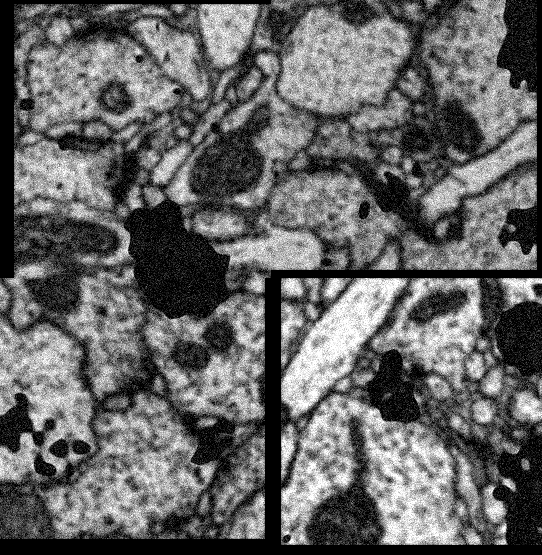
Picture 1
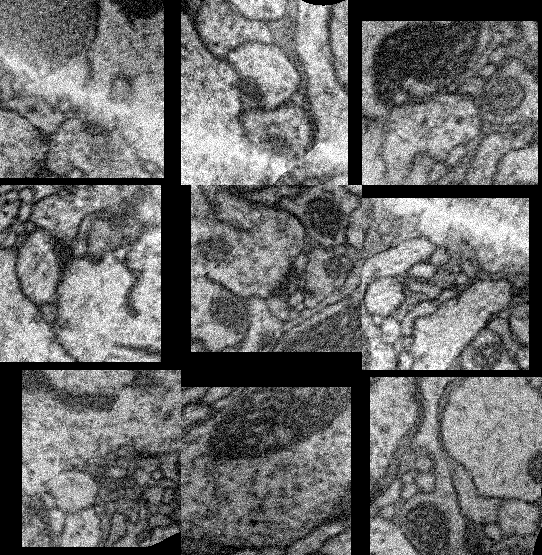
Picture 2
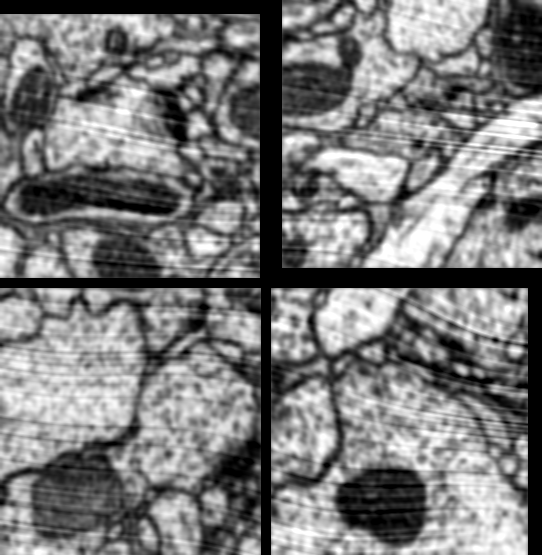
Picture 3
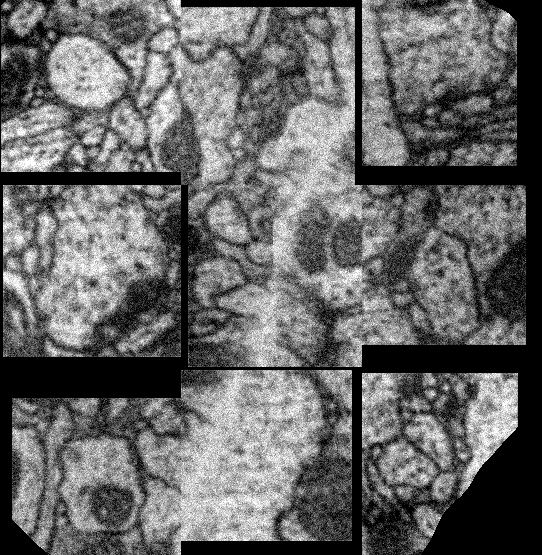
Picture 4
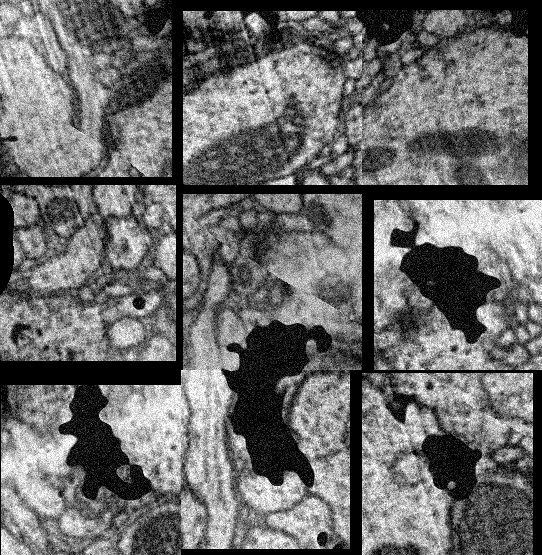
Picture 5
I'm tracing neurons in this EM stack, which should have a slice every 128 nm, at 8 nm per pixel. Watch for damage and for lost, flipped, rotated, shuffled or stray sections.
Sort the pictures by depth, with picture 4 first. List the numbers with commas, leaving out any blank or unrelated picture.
4, 3, 1, 5, 2

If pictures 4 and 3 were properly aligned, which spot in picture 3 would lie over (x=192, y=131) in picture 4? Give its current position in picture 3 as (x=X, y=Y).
(x=350, y=81)

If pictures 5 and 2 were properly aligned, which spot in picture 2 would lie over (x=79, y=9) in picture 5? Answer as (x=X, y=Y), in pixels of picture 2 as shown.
(x=434, y=526)

